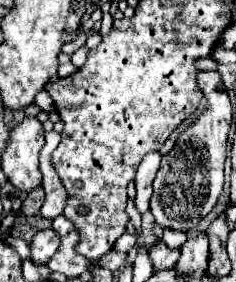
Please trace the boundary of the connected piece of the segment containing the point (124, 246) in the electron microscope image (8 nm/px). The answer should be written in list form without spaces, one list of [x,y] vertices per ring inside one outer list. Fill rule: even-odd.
[[[123,234],[119,240],[117,240],[117,246],[113,246],[113,250],[119,250],[119,252],[129,252],[137,242],[137,236],[135,234]]]

